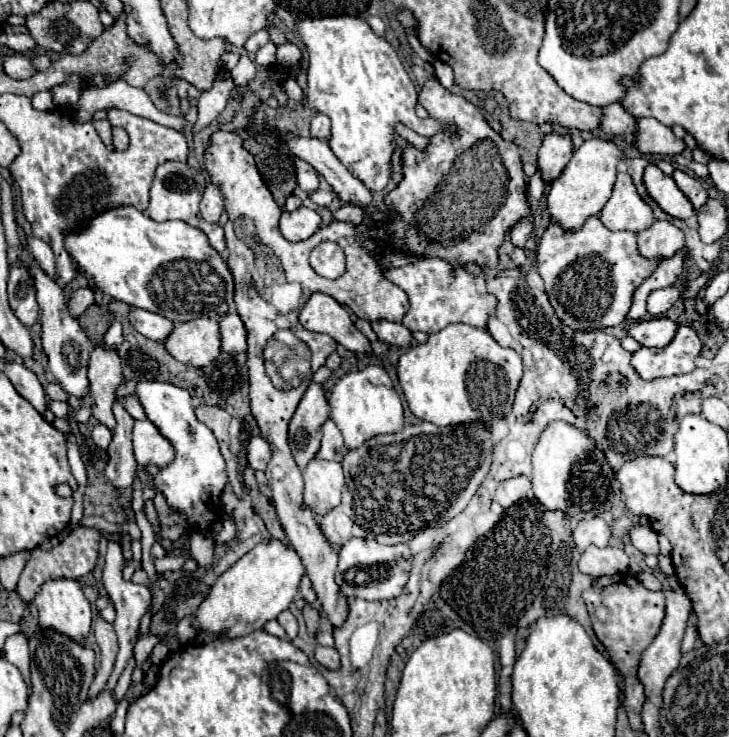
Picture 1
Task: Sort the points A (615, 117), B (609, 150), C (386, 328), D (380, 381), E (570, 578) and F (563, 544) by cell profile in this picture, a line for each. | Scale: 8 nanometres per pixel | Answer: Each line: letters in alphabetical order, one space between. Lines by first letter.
A
B
C
D
E F

